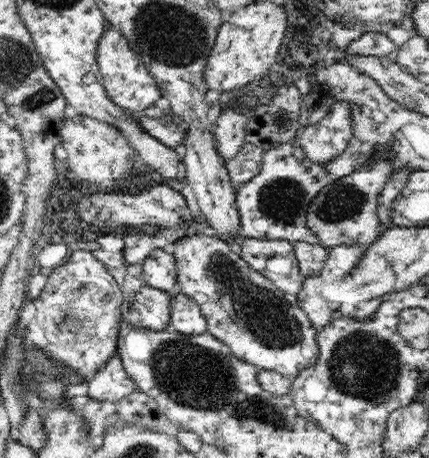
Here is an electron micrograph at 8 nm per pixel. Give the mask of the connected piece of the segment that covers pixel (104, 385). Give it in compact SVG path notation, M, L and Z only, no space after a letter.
M119 354L94 369L89 378L88 394L98 400L116 401L138 390L138 383L128 374Z

